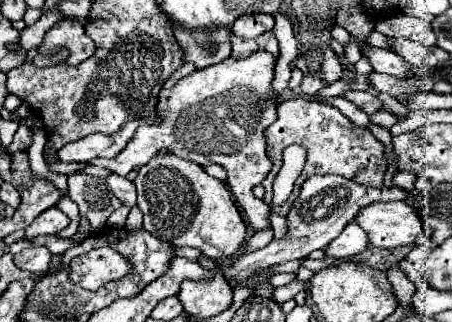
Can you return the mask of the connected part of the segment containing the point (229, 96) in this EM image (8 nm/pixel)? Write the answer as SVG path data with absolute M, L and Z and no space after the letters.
M256 51L246 59L224 59L218 65L198 69L180 79L174 87L160 91L158 121L142 125L134 139L114 159L92 159L86 165L98 165L118 175L128 175L134 167L146 165L156 151L166 149L174 155L194 161L202 167L218 163L228 171L228 187L236 203L244 209L254 231L270 229L270 207L252 195L252 187L262 183L272 163L266 157L264 129L276 119L276 93L270 83L274 79L274 57Z

